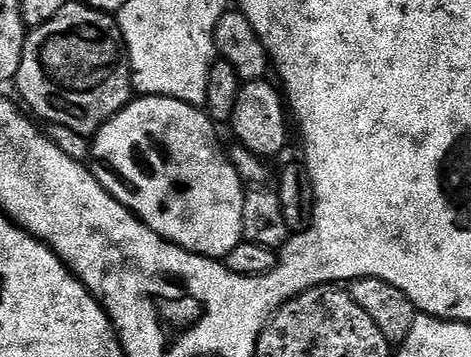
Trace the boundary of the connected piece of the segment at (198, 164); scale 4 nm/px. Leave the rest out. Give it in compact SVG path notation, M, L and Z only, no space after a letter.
M160 95L135 97L132 98L126 107L122 107L90 140L91 156L89 160L89 170L97 182L111 194L111 197L117 200L121 205L125 205L130 209L150 231L155 231L156 234L160 235L163 239L167 239L168 242L185 248L186 251L193 252L194 255L206 255L209 259L223 261L226 260L227 254L231 252L238 243L244 242L241 217L243 216L245 184L243 180L239 178L239 174L235 172L235 167L232 165L225 147L223 151L222 145L219 144L219 139L215 136L215 131L217 131L216 124L212 123L206 110L190 107L187 103L182 103L169 97L161 97Z

